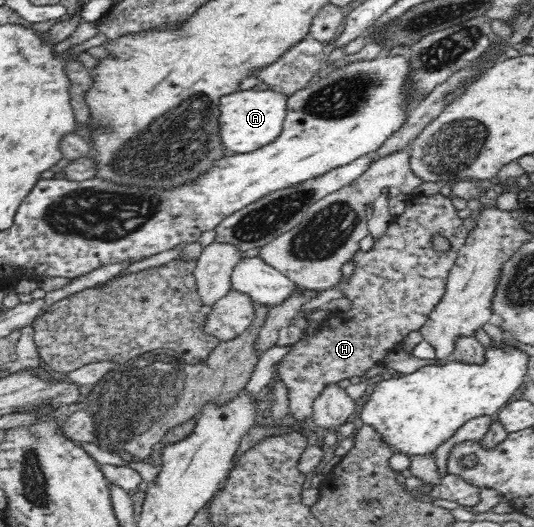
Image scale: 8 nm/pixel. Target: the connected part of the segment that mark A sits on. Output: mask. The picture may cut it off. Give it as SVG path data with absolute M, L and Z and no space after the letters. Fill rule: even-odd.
M240 90L220 98L219 135L226 152L258 151L278 138L286 118L288 97L270 90Z

